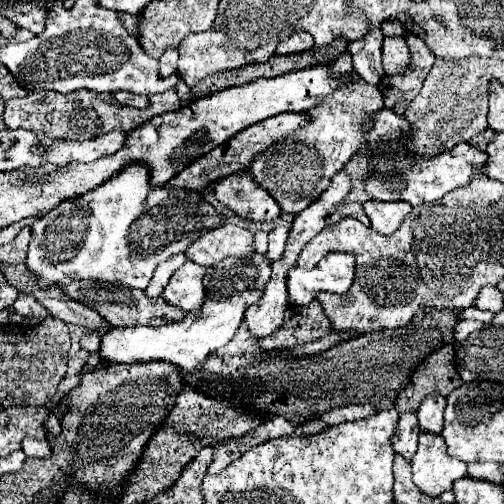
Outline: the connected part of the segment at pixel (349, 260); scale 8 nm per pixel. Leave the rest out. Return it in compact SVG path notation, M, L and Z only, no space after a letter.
M346 252L326 254L312 270L292 268L288 272L288 296L296 306L306 306L318 292L346 294L354 280L356 258Z

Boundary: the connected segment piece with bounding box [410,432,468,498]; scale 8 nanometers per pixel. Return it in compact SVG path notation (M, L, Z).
M422 432L418 438L418 450L412 458L412 480L416 488L428 498L438 498L450 490L458 478L468 476L466 464L446 456L442 436Z

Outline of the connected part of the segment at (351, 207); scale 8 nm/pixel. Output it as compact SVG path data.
M342 202L332 214L330 214L330 218L328 218L328 222L336 222L336 220L342 220L342 218L348 218L348 216L352 216L352 218L356 218L356 220L360 220L362 224L370 224L370 220L368 220L368 216L364 214L364 208L362 208L362 204L358 204L358 202Z

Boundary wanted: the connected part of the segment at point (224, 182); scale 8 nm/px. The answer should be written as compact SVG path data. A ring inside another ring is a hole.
M246 174L222 178L216 184L214 196L222 206L250 222L274 222L282 212L276 200L272 200L258 184L252 184L252 178Z

